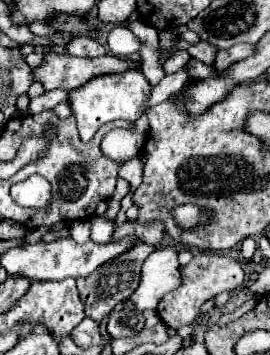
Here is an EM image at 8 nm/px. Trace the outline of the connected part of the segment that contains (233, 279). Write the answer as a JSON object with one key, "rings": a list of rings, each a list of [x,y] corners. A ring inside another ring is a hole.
{"rings":[[[216,252],[194,254],[190,264],[180,266],[180,276],[182,284],[176,290],[172,290],[172,294],[166,294],[158,306],[160,320],[174,330],[180,326],[198,326],[200,308],[206,300],[212,300],[222,292],[234,292],[244,282],[244,270],[240,268],[238,260],[228,254],[216,254]]]}

